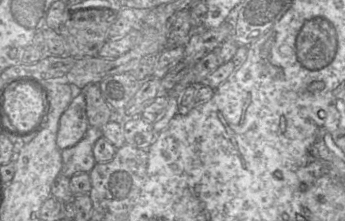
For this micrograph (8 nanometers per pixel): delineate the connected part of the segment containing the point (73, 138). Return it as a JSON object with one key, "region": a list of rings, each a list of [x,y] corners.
{"region":[[[76,91],[68,108],[59,120],[56,144],[60,150],[77,144],[89,128],[86,102],[82,91]]]}

